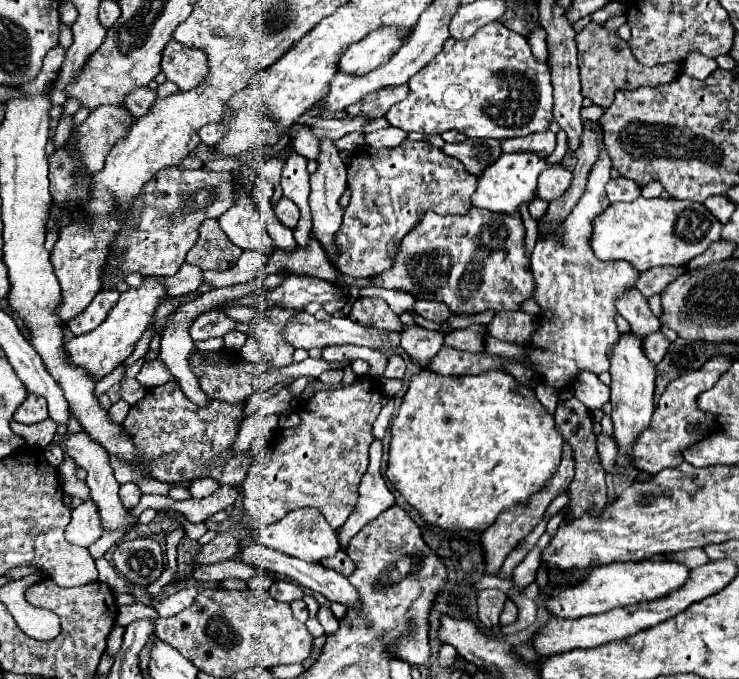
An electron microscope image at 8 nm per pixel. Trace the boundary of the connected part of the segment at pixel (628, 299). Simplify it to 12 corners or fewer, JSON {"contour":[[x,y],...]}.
{"contour":[[638,290],[624,294],[620,316],[636,336],[660,330],[648,300]]}

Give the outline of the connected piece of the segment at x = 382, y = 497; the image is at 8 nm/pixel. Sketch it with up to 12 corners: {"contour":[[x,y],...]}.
{"contour":[[382,440],[370,446],[370,464],[360,484],[360,506],[340,528],[350,538],[368,520],[394,504],[380,472]]}

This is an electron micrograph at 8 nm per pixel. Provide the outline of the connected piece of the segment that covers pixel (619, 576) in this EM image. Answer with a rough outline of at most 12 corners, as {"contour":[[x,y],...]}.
{"contour":[[674,560],[612,562],[552,592],[554,616],[582,618],[680,590]]}

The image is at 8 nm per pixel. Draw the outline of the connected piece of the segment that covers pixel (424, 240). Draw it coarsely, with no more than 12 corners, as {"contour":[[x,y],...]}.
{"contour":[[428,214],[376,286],[454,314],[532,294],[522,218]]}

